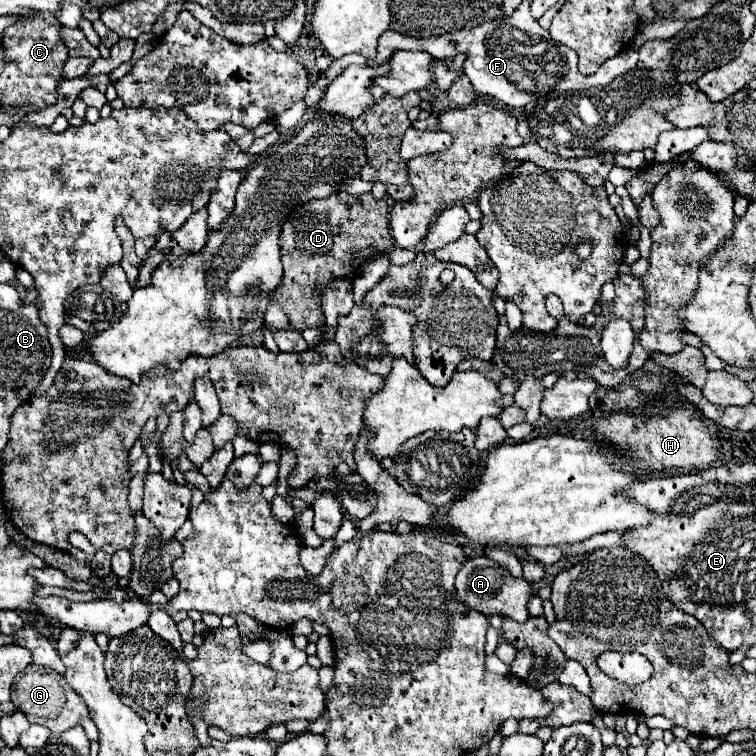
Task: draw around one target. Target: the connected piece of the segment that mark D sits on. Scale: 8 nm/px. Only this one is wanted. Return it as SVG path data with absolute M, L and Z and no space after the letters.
M338 192L326 200L306 202L290 214L280 234L284 280L272 298L286 310L294 330L302 332L306 328L322 328L324 314L318 294L332 280L354 276L356 270L374 254L390 252L394 248L388 214L388 200L376 200L372 192L362 196Z

